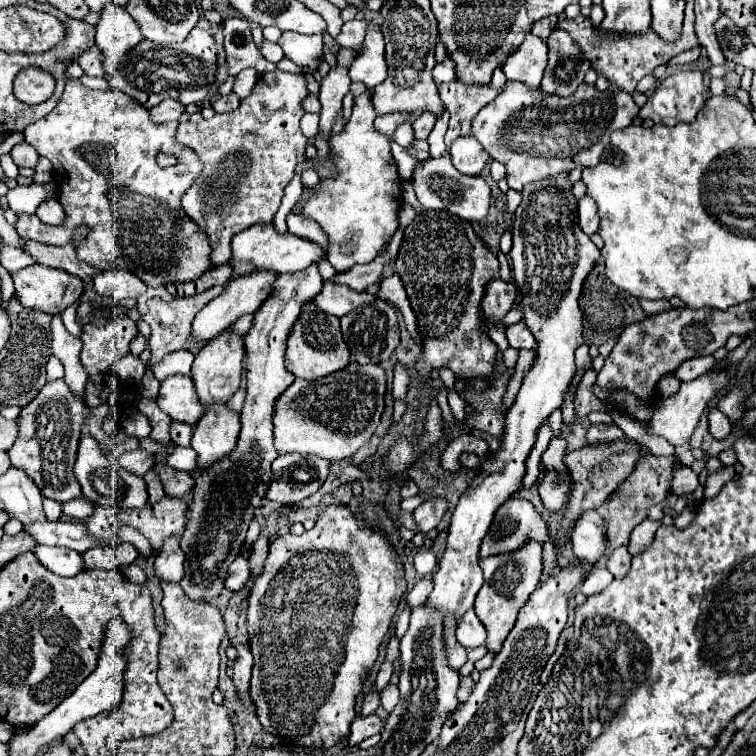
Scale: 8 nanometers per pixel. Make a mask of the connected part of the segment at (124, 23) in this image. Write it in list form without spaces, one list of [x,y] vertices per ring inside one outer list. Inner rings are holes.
[[[109,3],[101,9],[95,43],[105,56],[103,66],[106,73],[115,73],[121,57],[139,41],[143,41],[139,25],[129,13],[125,13],[125,7]]]

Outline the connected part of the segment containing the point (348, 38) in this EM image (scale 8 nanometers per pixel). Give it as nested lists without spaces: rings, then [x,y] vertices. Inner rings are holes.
[[[353,19],[353,21],[347,21],[343,23],[341,27],[341,33],[339,37],[335,39],[341,47],[353,47],[357,49],[359,45],[363,45],[363,39],[365,39],[365,29],[367,29],[367,21],[359,21],[359,19]]]

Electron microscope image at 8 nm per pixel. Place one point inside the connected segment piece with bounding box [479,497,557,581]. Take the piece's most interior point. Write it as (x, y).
(516, 522)

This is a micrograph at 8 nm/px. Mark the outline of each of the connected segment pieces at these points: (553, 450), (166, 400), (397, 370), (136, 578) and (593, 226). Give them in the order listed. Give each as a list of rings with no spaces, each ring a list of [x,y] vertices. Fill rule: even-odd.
[[[553,437],[547,451],[541,457],[541,463],[547,469],[539,483],[539,495],[545,509],[561,509],[569,493],[569,473],[563,463],[565,447],[567,447],[565,439]]]
[[[185,375],[167,377],[161,383],[159,397],[157,397],[157,405],[173,421],[181,421],[181,423],[187,423],[191,427],[195,427],[195,423],[205,413],[205,411],[201,411],[205,407],[197,399],[195,385],[193,385],[191,377],[185,377]]]
[[[397,363],[394,368],[392,396],[394,400],[403,400],[406,397],[409,384],[409,375],[403,365]]]
[[[135,563],[123,565],[121,571],[125,573],[125,577],[127,577],[131,583],[137,583],[137,585],[143,585],[143,583],[145,583],[145,573],[143,573]]]
[[[589,195],[579,199],[579,225],[587,235],[595,235],[599,231],[599,213],[597,205]]]

